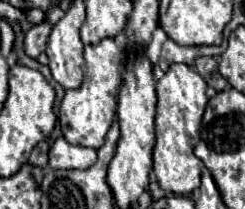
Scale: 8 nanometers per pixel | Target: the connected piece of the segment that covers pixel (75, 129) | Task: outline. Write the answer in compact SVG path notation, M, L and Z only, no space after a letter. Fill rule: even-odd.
M105 38L95 46L85 46L85 62L87 76L79 90L67 90L65 98L59 106L59 126L63 138L69 144L101 148L105 142L105 134L115 120L117 108L117 90L121 84L121 68L123 68L123 52L117 48L113 38Z

